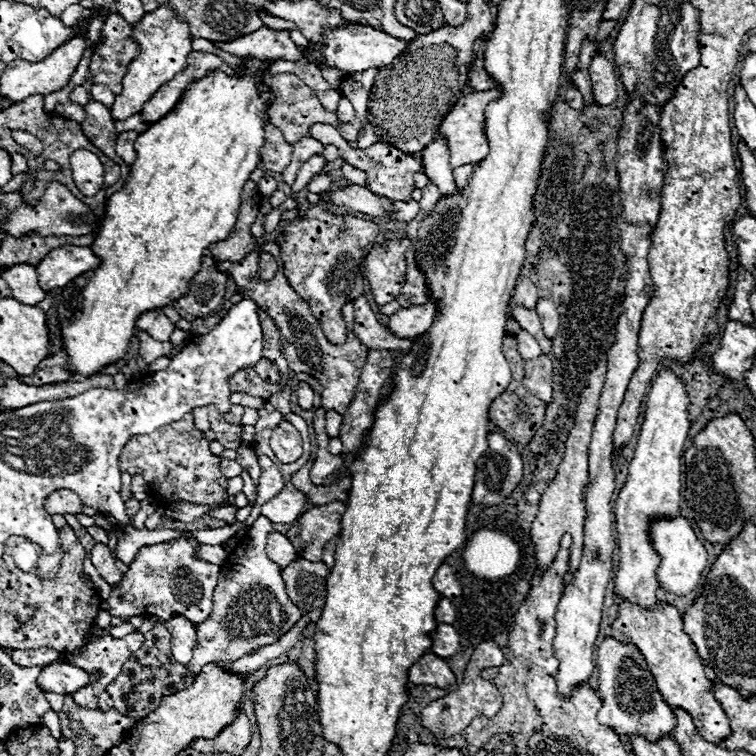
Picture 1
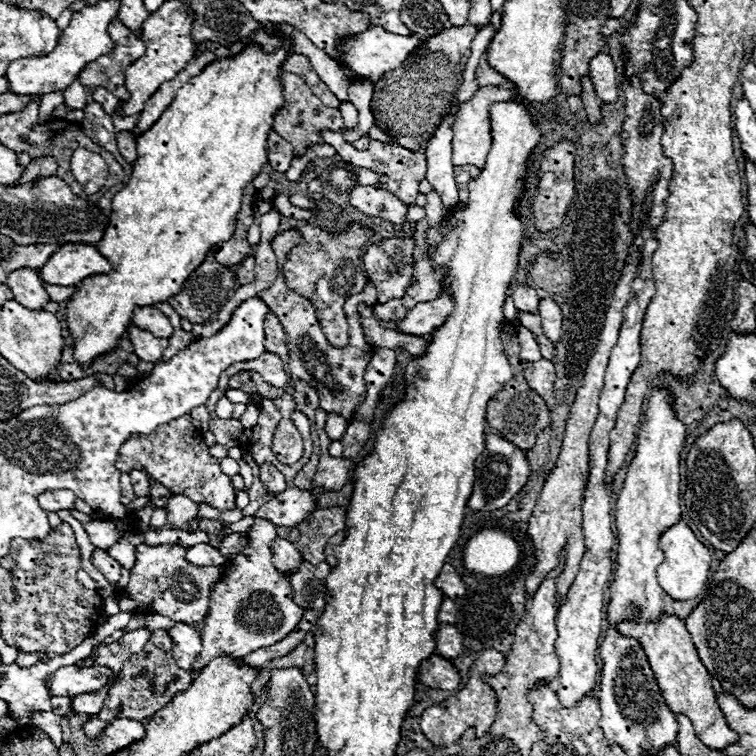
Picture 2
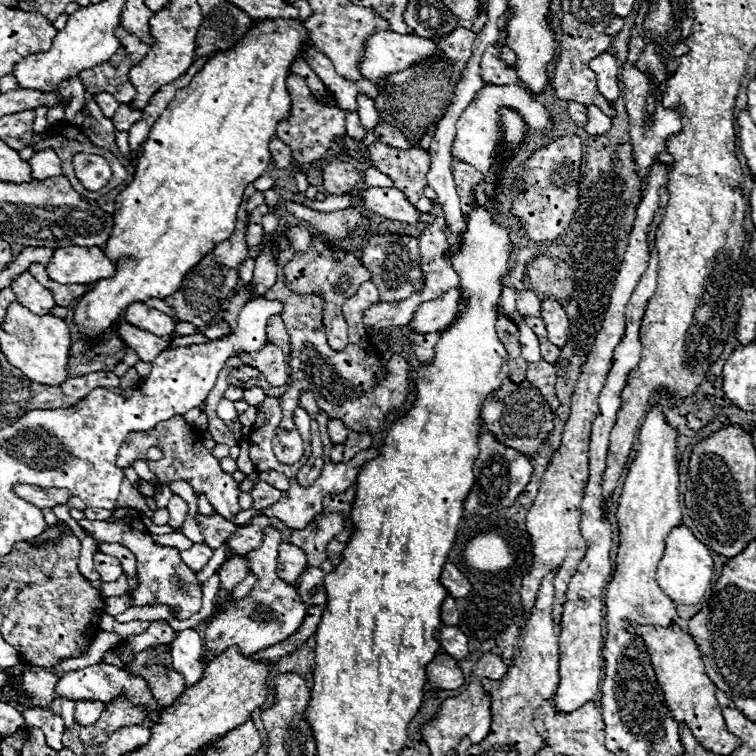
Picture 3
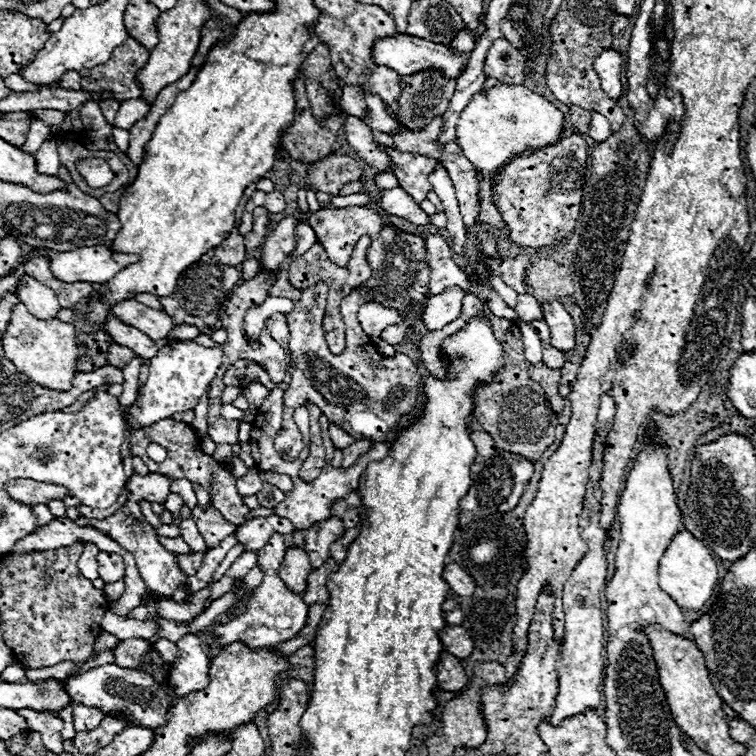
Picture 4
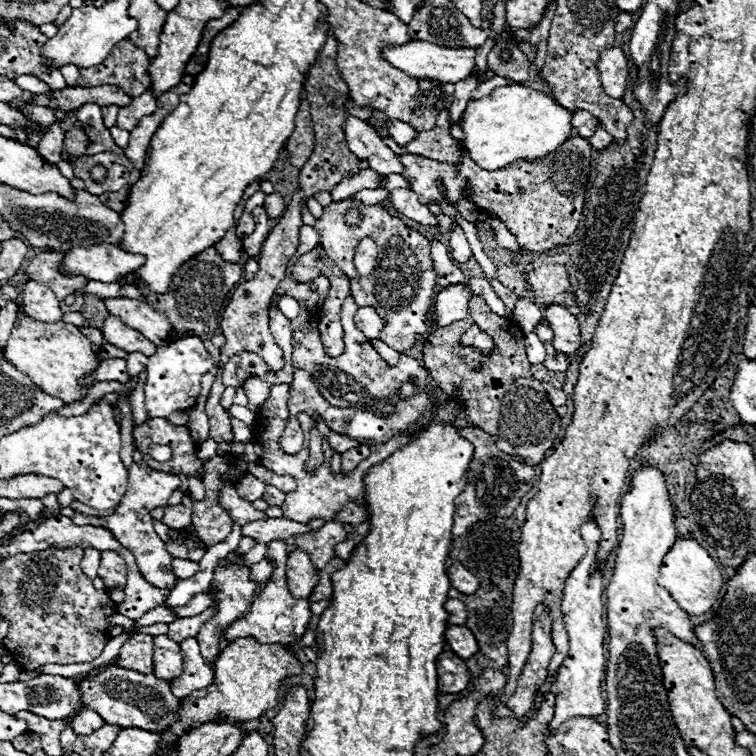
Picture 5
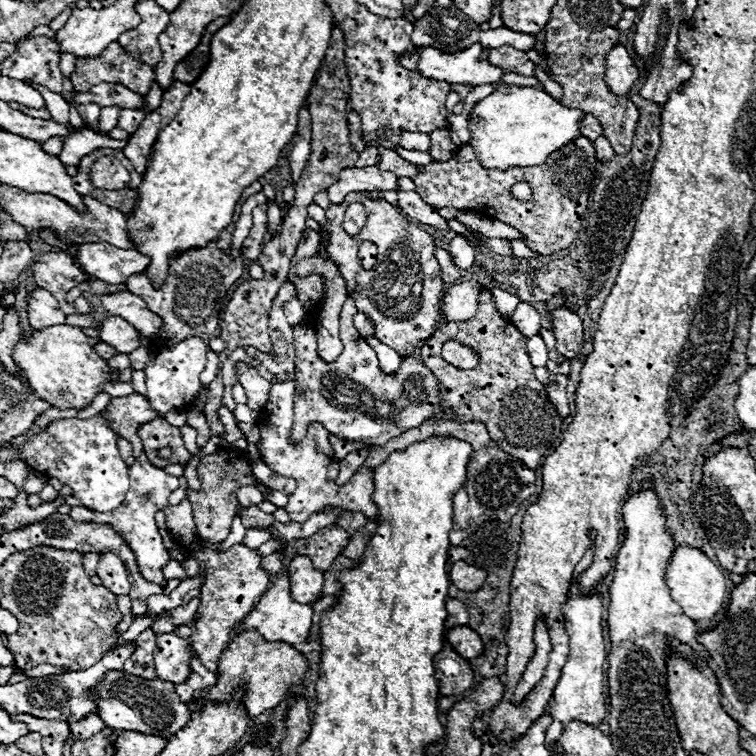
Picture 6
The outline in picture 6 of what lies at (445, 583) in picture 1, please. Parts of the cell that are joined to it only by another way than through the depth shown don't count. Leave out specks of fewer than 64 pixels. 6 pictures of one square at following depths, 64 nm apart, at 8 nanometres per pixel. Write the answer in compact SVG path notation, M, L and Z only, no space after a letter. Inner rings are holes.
M462 560L454 562L452 568L450 568L450 582L460 588L460 590L466 590L466 592L476 592L482 588L484 580L486 580L486 568L480 568L480 566L470 566Z

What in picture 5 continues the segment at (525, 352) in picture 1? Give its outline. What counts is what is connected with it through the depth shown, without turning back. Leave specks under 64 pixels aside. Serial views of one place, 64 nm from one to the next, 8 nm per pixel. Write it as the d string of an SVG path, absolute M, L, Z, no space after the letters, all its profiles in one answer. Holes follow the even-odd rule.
M526 334L524 338L526 342L526 356L528 356L528 362L530 364L542 364L546 360L546 350L544 350L544 342L534 334Z

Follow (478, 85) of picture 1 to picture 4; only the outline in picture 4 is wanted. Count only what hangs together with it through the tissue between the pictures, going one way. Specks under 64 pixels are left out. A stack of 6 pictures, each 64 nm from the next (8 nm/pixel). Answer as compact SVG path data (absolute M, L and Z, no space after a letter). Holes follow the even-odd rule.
M498 38L484 60L484 74L498 78L500 84L524 84L526 58L504 38Z

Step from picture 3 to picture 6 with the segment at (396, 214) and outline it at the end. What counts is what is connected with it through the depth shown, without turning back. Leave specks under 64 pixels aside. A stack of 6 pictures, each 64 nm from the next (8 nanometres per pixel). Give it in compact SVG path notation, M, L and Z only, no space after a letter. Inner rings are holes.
M400 190L398 192L398 204L400 204L400 208L402 208L402 212L406 216L410 216L410 218L422 222L422 224L434 226L438 230L448 230L446 218L442 218L434 206L424 204L420 194L408 192L408 190Z

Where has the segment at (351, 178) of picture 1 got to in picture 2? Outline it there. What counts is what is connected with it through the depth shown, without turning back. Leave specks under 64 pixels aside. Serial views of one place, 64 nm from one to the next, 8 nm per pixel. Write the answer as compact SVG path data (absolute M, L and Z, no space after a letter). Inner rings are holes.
M354 168L354 178L360 186L376 186L380 182L380 176L368 168Z

